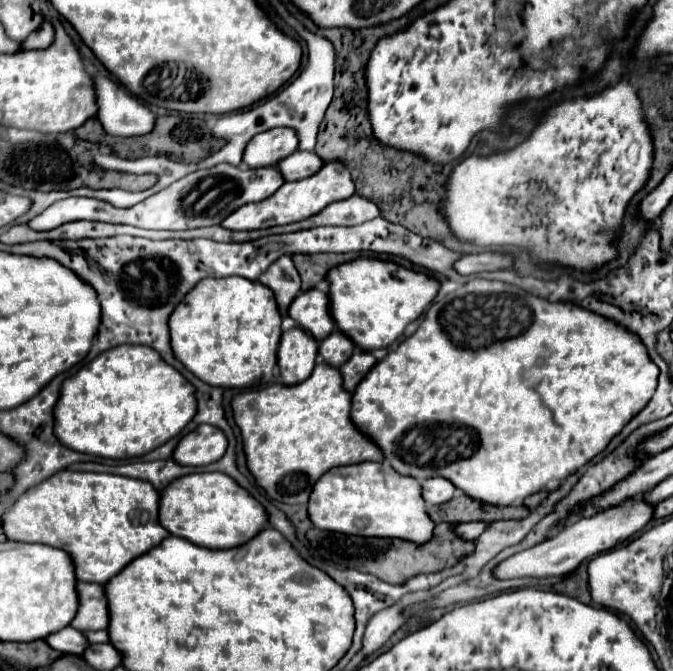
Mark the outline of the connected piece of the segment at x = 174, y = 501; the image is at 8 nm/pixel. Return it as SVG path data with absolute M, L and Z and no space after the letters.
M192 473L192 475L180 477L178 481L174 481L174 485L168 485L162 491L160 521L162 521L162 527L166 527L170 535L192 541L194 545L202 545L208 549L232 549L232 547L248 543L252 537L256 537L256 533L260 533L264 527L268 527L268 513L232 477L228 477L224 473Z

